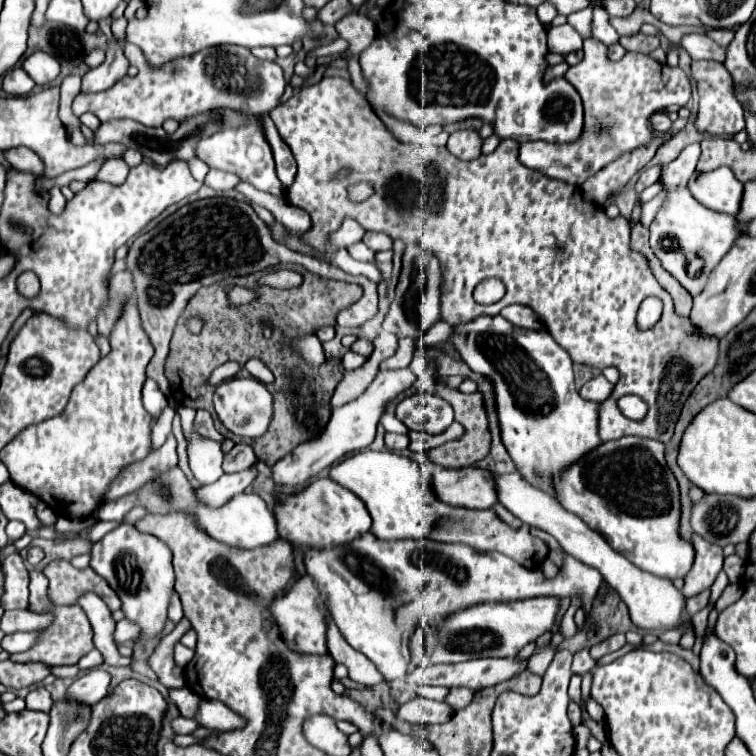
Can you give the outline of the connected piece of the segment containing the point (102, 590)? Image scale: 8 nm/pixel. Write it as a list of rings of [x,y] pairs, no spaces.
[[[52,561],[46,569],[44,575],[50,579],[50,589],[48,597],[56,605],[74,605],[80,593],[94,591],[98,593],[104,603],[108,605],[110,611],[116,611],[122,607],[122,601],[118,595],[110,589],[110,585],[90,567],[86,569],[76,569],[68,561]]]

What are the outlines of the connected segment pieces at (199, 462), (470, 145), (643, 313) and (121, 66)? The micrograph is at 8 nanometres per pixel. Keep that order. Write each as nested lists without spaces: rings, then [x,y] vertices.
[[[179,406],[176,410],[180,415],[182,431],[188,441],[188,461],[194,477],[202,483],[214,483],[224,471],[222,471],[222,451],[220,443],[206,439],[194,431],[194,418],[196,410],[190,407]]]
[[[464,129],[464,131],[458,131],[458,133],[452,133],[450,139],[448,139],[448,145],[446,149],[462,159],[462,161],[472,161],[472,159],[478,159],[480,157],[480,147],[482,147],[482,139],[476,131],[472,129]]]
[[[648,297],[642,301],[638,309],[638,327],[640,329],[650,329],[662,315],[662,301],[656,297]]]
[[[108,41],[108,49],[106,49],[106,61],[96,67],[90,69],[84,77],[82,77],[82,91],[104,91],[110,89],[116,81],[120,81],[126,75],[128,69],[128,59],[122,53],[122,43],[120,41]]]

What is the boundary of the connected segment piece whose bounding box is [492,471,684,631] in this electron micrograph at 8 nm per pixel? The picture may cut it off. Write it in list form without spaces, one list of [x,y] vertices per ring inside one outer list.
[[[518,471],[508,473],[508,475],[494,475],[492,481],[494,481],[498,501],[514,517],[518,517],[522,523],[526,523],[530,527],[538,527],[538,529],[550,533],[568,555],[572,555],[574,559],[578,559],[584,565],[590,565],[602,573],[604,581],[612,589],[616,589],[618,595],[622,597],[622,601],[628,605],[630,617],[636,627],[656,629],[656,631],[680,627],[680,613],[684,607],[684,597],[672,585],[672,581],[636,569],[636,565],[632,565],[626,557],[622,557],[620,553],[610,549],[610,545],[604,541],[604,537],[600,537],[600,533],[592,531],[592,529],[588,529],[588,525],[580,523],[580,519],[576,515],[562,509],[558,505],[558,501],[552,495],[548,495],[546,491],[530,485]]]

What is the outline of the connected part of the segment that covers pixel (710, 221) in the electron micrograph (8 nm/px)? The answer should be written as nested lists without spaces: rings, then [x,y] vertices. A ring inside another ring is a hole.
[[[692,143],[688,145],[672,163],[662,165],[660,171],[660,183],[662,191],[666,191],[666,199],[660,205],[658,213],[650,223],[650,247],[660,259],[662,267],[690,293],[696,295],[704,287],[704,281],[708,281],[708,273],[720,263],[724,253],[732,247],[736,239],[736,219],[732,215],[724,215],[718,211],[710,211],[704,205],[700,205],[692,193],[688,191],[688,179],[692,177],[696,163],[700,157],[700,145]],[[688,257],[700,257],[704,261],[701,274],[691,277],[686,271]]]

